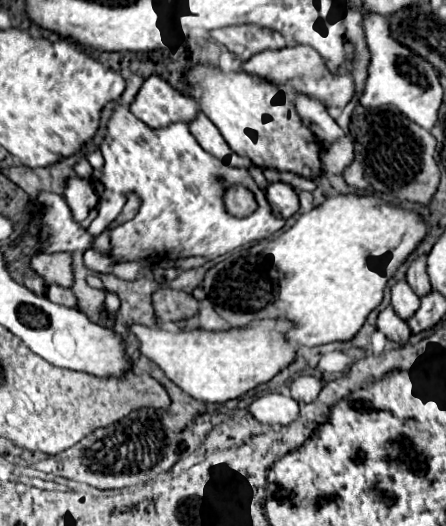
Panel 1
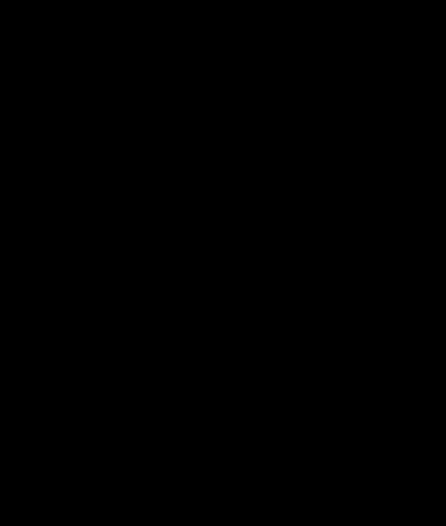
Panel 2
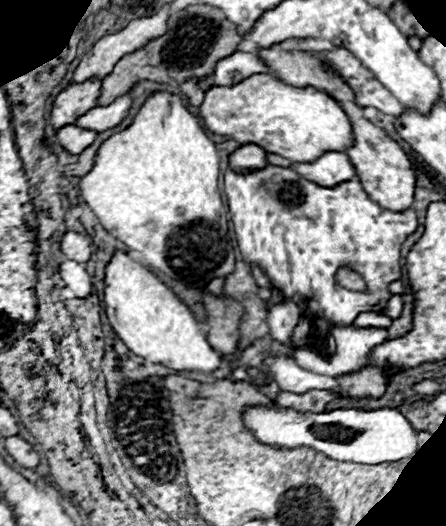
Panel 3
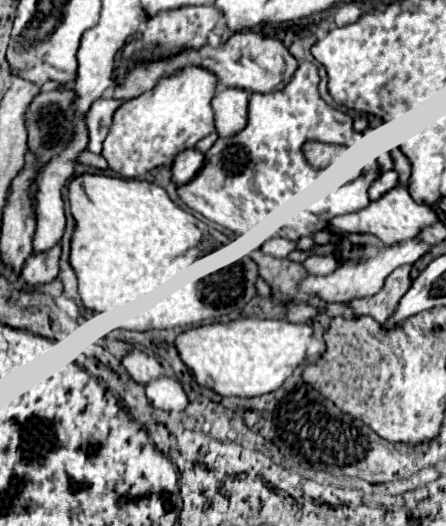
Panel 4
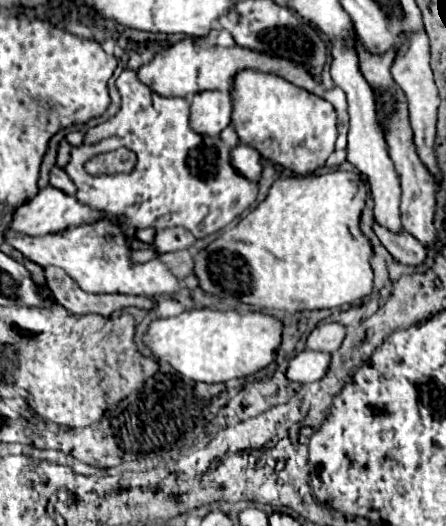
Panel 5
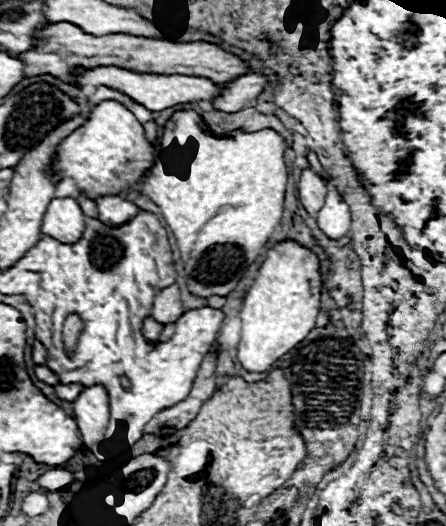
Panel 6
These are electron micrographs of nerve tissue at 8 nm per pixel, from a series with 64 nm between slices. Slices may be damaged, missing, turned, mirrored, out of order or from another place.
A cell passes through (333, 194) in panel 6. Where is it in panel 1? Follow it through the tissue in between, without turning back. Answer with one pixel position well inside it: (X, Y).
(279, 410)

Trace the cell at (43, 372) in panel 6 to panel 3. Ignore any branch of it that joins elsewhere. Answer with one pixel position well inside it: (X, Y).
(393, 311)

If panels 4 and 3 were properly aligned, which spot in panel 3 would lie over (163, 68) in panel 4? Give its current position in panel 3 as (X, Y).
(313, 82)

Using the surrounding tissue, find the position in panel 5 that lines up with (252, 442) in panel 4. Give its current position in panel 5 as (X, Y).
(224, 425)

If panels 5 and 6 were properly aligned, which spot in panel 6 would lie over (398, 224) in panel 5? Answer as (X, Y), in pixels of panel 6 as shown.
(237, 85)

